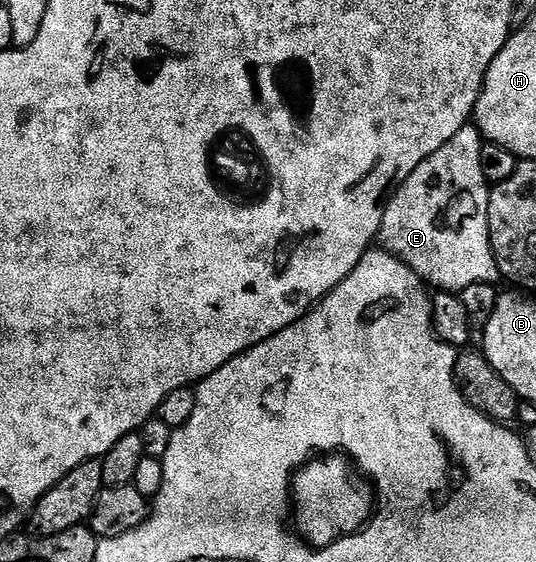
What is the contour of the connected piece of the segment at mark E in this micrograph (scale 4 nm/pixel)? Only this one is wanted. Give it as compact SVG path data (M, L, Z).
M468 124L444 144L404 184L386 203L384 220L378 233L381 249L399 258L412 272L419 274L427 287L438 292L460 292L471 284L497 283L500 275L494 259L494 249L490 243L488 228L488 200L491 187L484 180L484 171L480 169L480 152L484 139L477 125Z

